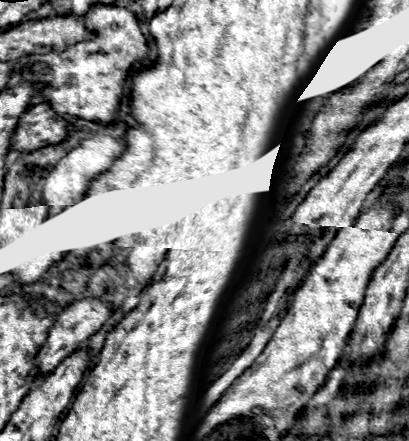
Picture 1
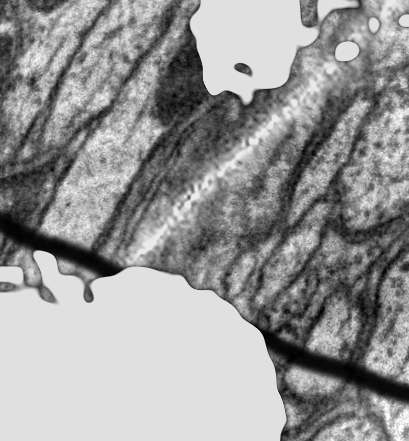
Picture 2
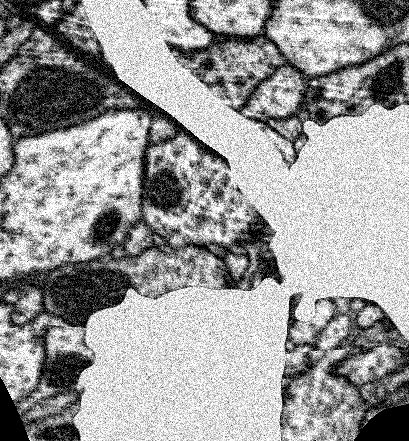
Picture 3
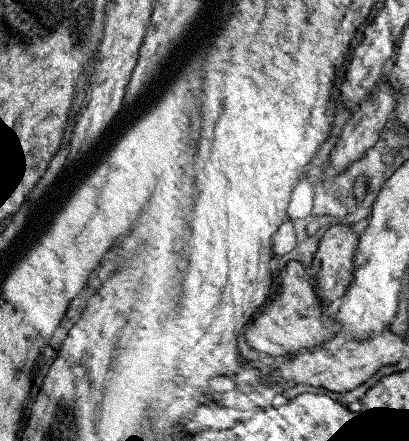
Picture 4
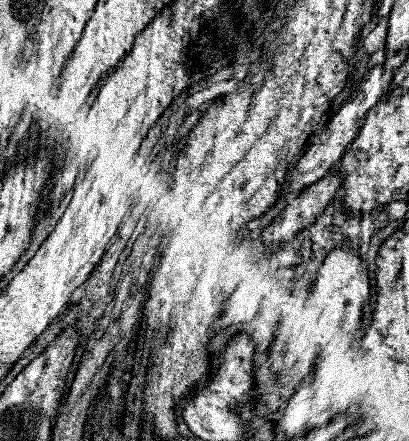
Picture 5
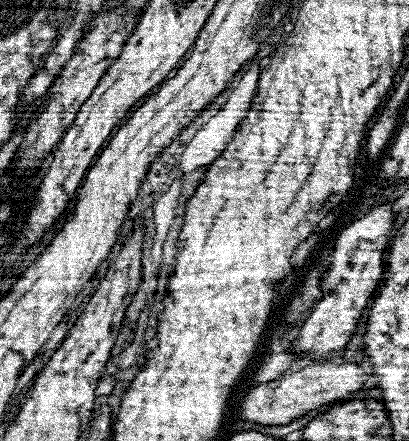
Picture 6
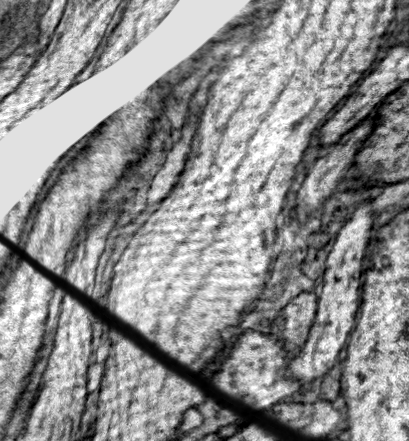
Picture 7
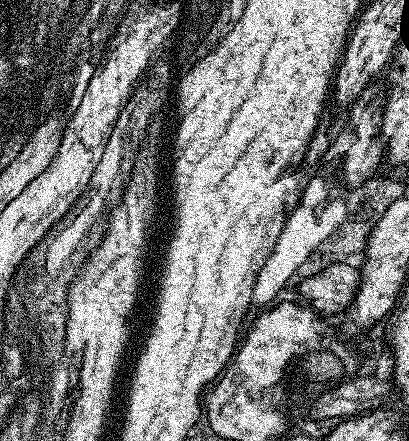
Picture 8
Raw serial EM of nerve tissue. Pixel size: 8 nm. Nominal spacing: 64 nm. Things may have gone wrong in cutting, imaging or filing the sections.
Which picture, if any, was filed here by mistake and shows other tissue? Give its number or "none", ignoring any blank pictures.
3

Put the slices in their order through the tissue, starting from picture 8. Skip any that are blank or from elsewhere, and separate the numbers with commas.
8, 1, 7, 6, 4, 5, 2

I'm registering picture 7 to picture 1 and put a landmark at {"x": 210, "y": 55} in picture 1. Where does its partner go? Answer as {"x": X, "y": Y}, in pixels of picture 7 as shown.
{"x": 157, "y": 371}

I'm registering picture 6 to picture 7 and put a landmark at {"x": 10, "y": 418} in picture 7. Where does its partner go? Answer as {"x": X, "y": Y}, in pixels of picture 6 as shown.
{"x": 5, "y": 400}

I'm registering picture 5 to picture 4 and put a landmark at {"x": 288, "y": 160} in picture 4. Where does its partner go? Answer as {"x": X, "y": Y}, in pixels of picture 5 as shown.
{"x": 244, "y": 216}

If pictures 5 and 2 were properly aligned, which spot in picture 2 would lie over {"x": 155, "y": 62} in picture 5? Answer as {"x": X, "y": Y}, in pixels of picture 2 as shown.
{"x": 133, "y": 113}

